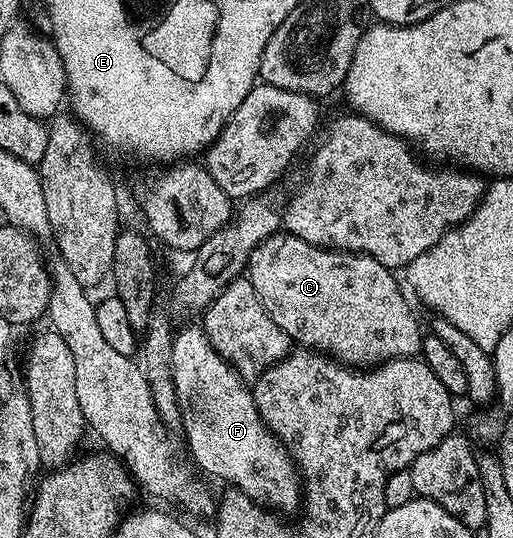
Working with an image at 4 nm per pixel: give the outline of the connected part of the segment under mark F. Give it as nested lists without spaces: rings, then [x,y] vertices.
[[[201,327],[186,328],[183,332],[181,329],[175,335],[172,346],[172,378],[176,382],[176,398],[182,415],[180,432],[181,435],[186,435],[186,444],[190,447],[189,459],[207,477],[219,476],[220,479],[227,480],[230,483],[227,485],[243,492],[247,501],[282,514],[294,512],[297,508],[299,511],[304,504],[304,485],[294,457],[282,443],[282,439],[260,418],[254,393],[247,381],[210,345],[210,339]]]

